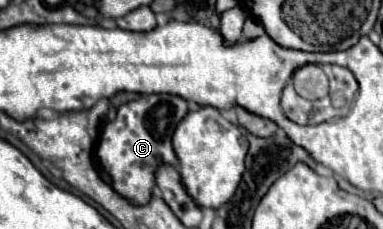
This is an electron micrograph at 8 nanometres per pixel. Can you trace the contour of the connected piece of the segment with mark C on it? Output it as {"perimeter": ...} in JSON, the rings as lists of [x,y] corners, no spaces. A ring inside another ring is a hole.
{"perimeter":[[[148,94],[118,108],[116,120],[106,124],[96,154],[102,168],[112,178],[112,188],[134,204],[146,204],[154,188],[154,172],[160,162],[176,164],[172,134],[178,122],[188,114],[188,102],[172,94]]]}

